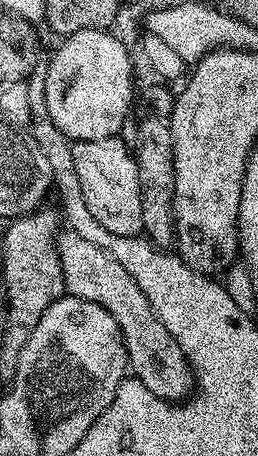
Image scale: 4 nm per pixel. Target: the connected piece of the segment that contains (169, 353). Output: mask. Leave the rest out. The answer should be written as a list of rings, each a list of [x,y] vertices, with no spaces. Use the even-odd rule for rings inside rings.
[[[69,228],[57,237],[56,250],[60,254],[65,291],[73,298],[90,300],[106,308],[106,312],[118,320],[128,352],[128,365],[136,381],[146,384],[155,398],[173,404],[185,401],[194,390],[192,366],[133,277],[106,251]]]

